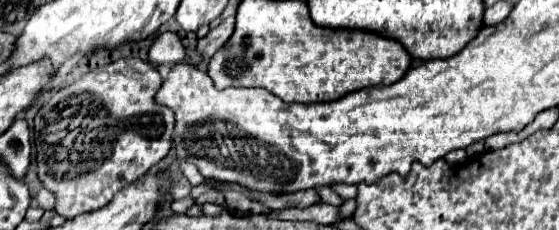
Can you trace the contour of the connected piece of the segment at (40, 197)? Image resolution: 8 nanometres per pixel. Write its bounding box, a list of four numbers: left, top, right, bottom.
[36,188,56,210]

